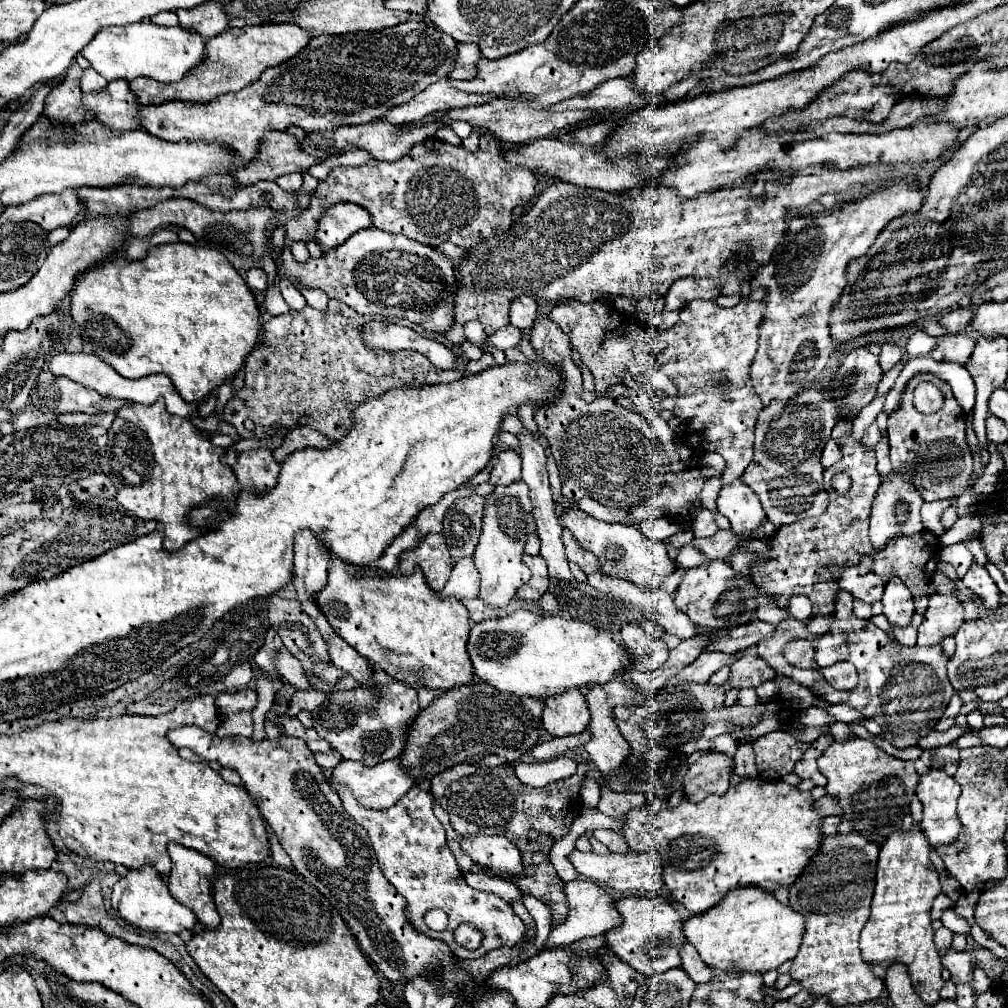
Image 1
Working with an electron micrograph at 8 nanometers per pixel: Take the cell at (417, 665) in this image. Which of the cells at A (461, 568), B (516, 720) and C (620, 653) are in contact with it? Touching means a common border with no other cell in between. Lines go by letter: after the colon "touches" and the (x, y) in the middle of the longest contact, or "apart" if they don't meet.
A: touches (450, 597)
B: touches (460, 685)
C: touches (469, 655)

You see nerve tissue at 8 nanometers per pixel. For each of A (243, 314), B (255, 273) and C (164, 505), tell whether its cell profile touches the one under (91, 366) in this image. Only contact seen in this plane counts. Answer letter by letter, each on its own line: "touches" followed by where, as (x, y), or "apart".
A: touches (143, 376)
B: apart
C: touches (164, 407)

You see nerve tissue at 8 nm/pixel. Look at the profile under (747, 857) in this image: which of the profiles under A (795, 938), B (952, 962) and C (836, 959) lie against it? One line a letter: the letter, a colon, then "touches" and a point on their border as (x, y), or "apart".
A: touches (730, 892)
B: apart
C: touches (809, 863)

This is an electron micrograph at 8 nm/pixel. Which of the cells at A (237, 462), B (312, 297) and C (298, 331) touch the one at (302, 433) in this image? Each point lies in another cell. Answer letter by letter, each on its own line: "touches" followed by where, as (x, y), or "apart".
A: touches (275, 459)
B: apart
C: touches (315, 428)

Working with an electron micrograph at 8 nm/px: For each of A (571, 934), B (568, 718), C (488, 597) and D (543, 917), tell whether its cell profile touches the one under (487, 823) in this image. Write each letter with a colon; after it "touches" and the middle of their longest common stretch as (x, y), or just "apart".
A: touches (567, 906)
B: apart
C: apart
D: touches (544, 905)

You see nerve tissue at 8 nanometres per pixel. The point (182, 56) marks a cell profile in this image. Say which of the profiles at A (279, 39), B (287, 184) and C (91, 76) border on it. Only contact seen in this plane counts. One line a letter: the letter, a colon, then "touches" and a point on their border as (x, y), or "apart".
A: touches (176, 80)
B: apart
C: touches (99, 74)

